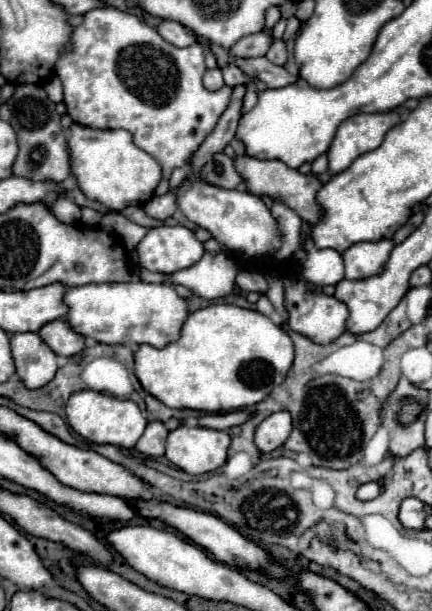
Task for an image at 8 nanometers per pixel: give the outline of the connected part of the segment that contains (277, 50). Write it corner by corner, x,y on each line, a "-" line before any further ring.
273,38
273,46
269,48
267,60
273,62
273,64
281,64
281,66
287,64
287,46
285,46
283,40
275,40

